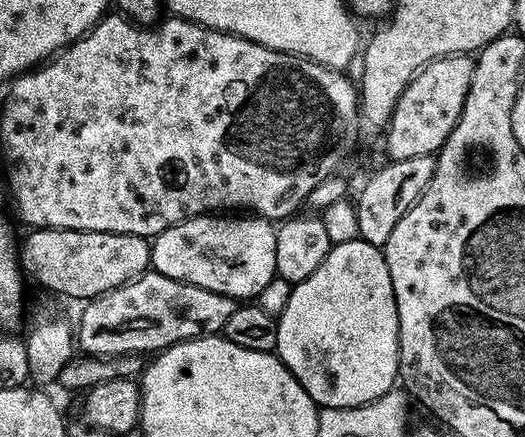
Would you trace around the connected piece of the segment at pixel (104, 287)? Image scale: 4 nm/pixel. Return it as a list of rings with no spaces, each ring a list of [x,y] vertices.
[[[33,228],[28,238],[22,241],[22,265],[27,276],[32,277],[44,289],[50,292],[65,293],[68,297],[77,297],[80,303],[87,303],[93,297],[114,291],[143,273],[149,272],[152,263],[152,246],[149,238],[138,235],[122,235],[110,231],[74,231],[73,229]]]

